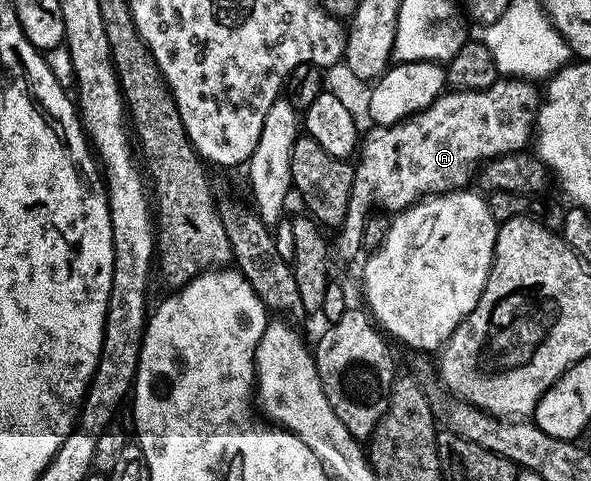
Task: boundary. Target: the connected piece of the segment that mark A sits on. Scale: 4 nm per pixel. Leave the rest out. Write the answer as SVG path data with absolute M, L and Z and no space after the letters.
M500 77L494 85L481 91L458 91L448 89L440 94L428 108L422 109L400 123L373 126L368 136L363 136L354 163L356 176L352 182L352 196L344 223L338 229L340 235L334 241L334 255L340 259L352 259L362 251L364 224L373 214L372 207L380 206L384 213L399 213L419 203L430 195L445 191L459 191L473 182L478 168L499 155L514 155L529 146L534 135L534 120L538 106L538 91L527 79Z

